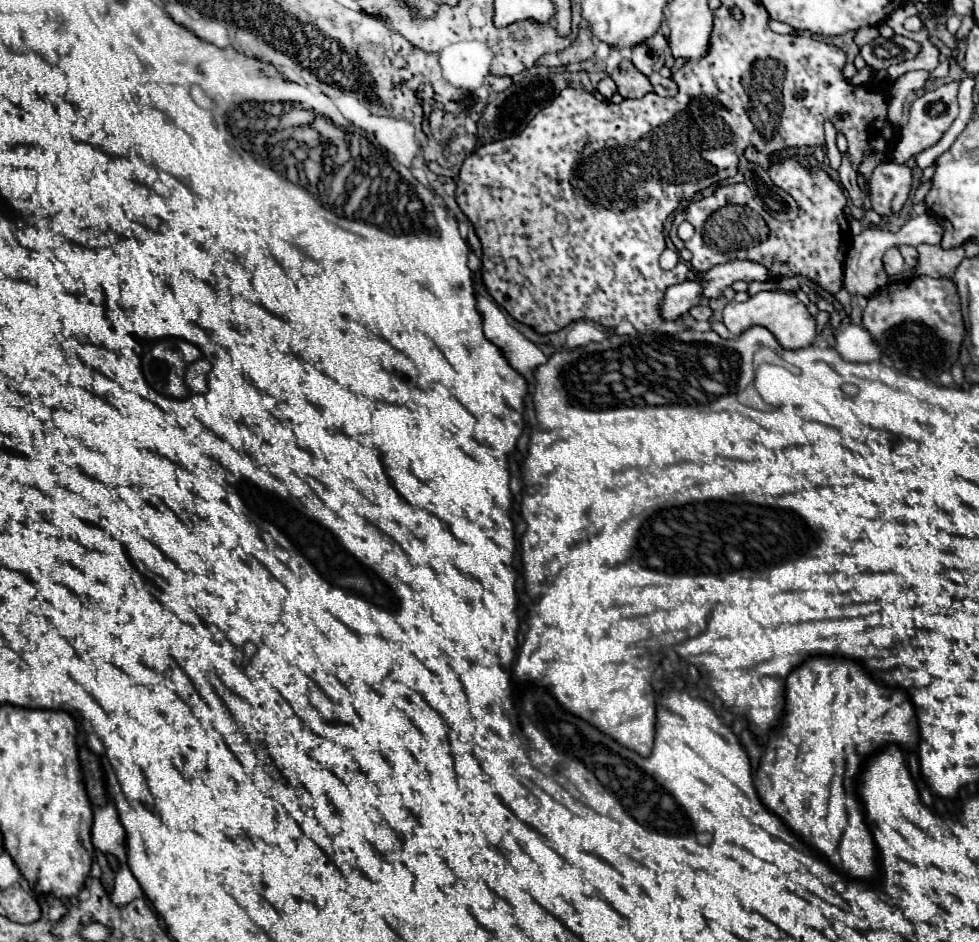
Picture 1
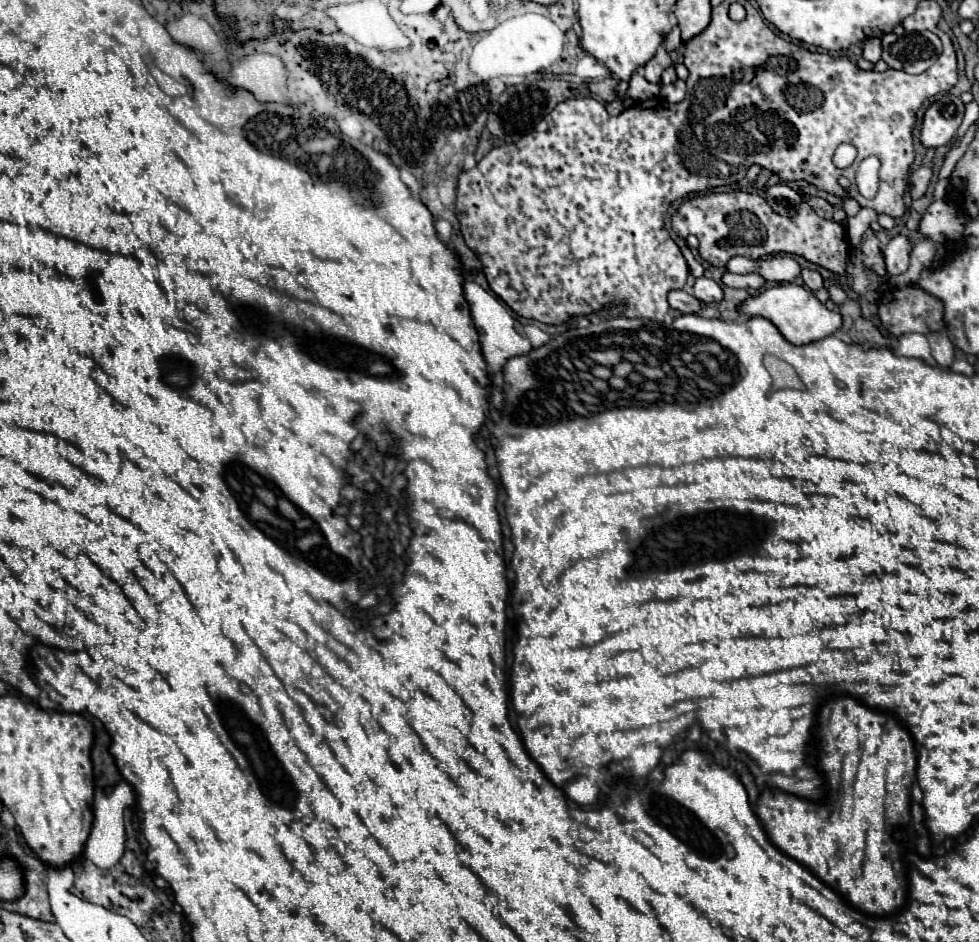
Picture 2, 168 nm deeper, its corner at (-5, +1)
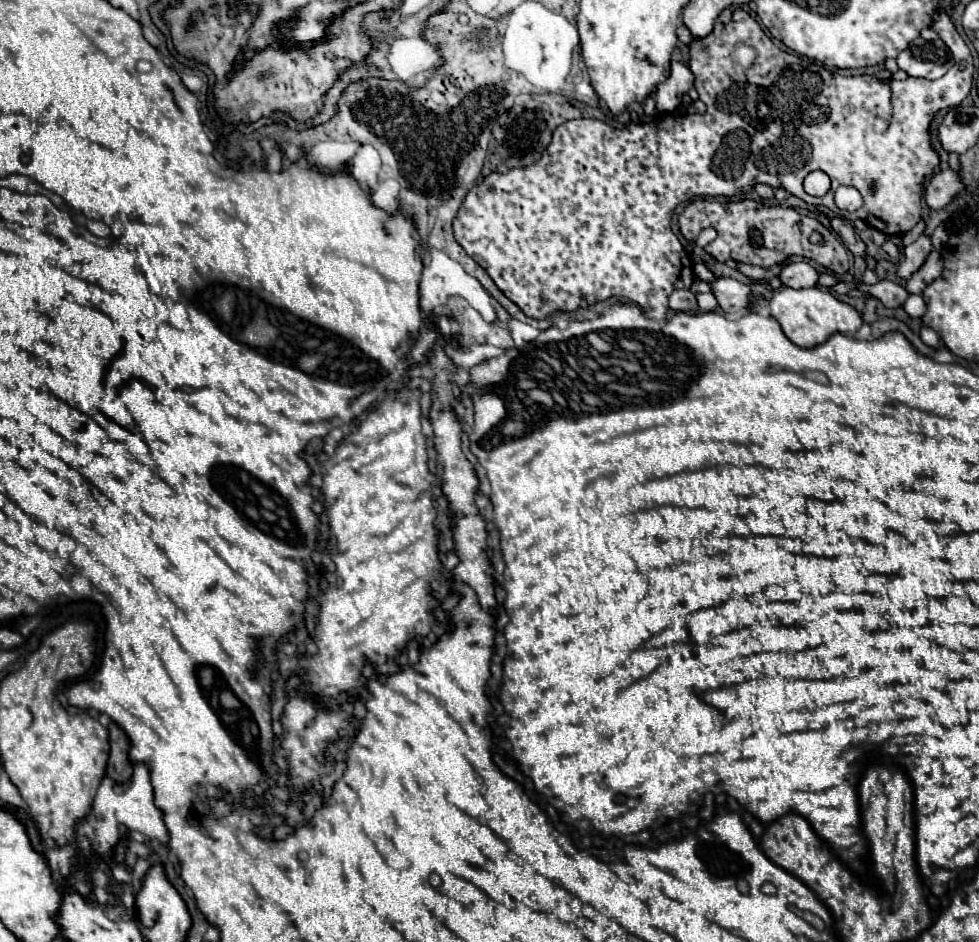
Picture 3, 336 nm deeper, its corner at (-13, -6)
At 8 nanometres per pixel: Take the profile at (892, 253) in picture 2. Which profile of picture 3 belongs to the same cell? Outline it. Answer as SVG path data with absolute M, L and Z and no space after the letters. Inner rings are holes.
M922 234L914 244L910 244L910 246L904 248L904 260L898 266L898 276L908 280L922 266L922 262L928 258L930 252L932 252L930 236Z

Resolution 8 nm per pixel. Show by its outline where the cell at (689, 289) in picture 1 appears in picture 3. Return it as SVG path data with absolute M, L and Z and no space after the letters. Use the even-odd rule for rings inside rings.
M718 278L716 282L712 282L712 288L714 288L714 296L716 296L720 308L726 314L744 312L750 304L752 290L748 284L742 284L732 278Z

